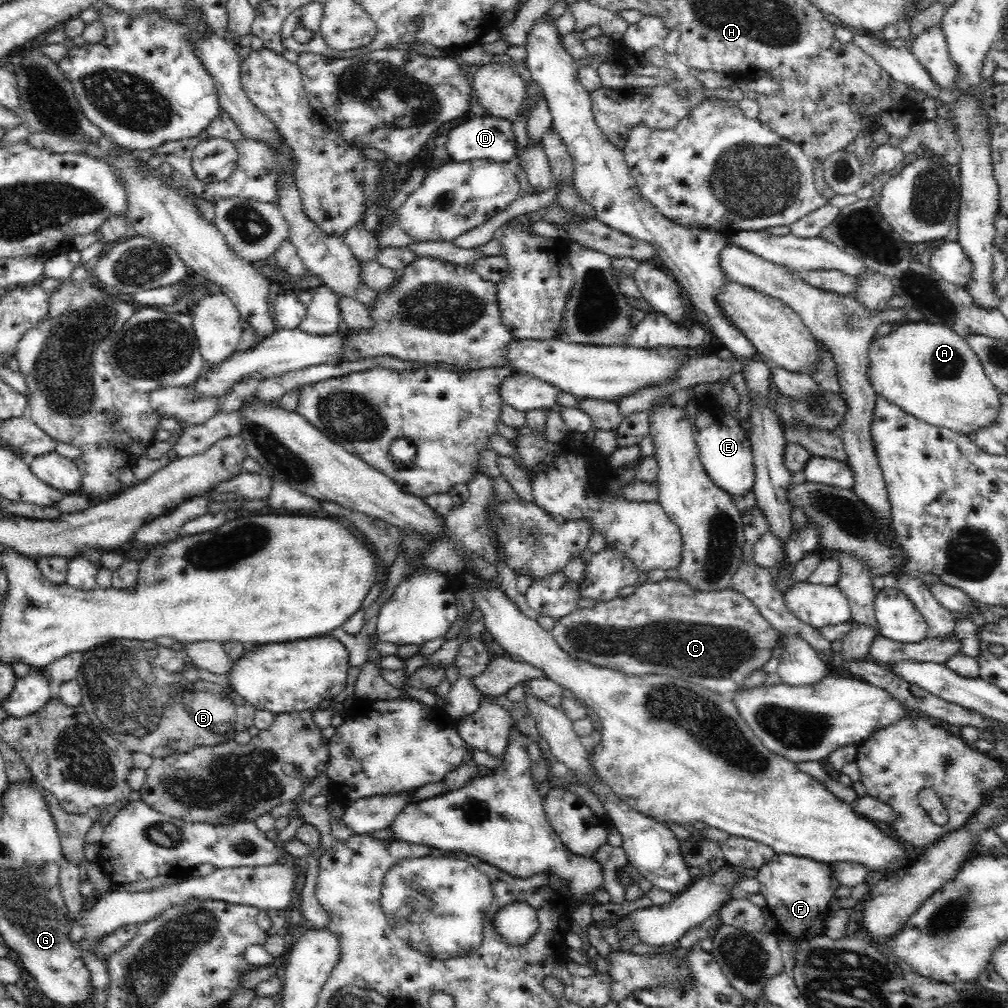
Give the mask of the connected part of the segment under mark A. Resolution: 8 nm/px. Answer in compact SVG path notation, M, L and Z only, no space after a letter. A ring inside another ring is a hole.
M905 321L904 326L869 345L869 383L881 398L896 404L902 411L933 427L942 427L963 435L989 427L999 415L1001 392L988 378L975 350L965 337L944 324L926 321Z

